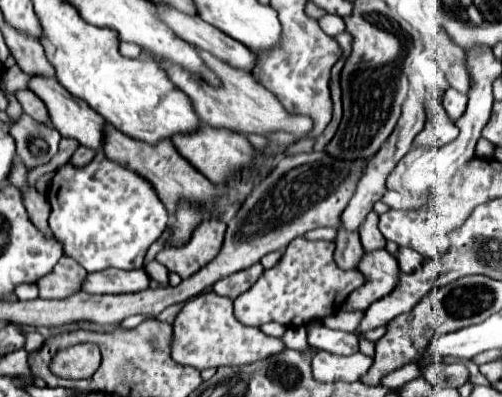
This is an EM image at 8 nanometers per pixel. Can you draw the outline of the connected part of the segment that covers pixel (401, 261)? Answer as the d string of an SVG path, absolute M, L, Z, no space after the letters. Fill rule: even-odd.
M408 248L398 250L398 266L400 266L400 270L404 274L416 272L418 268L422 268L422 264L426 264L426 260L428 260L426 256L422 256L422 254L414 252L414 250L408 250Z

